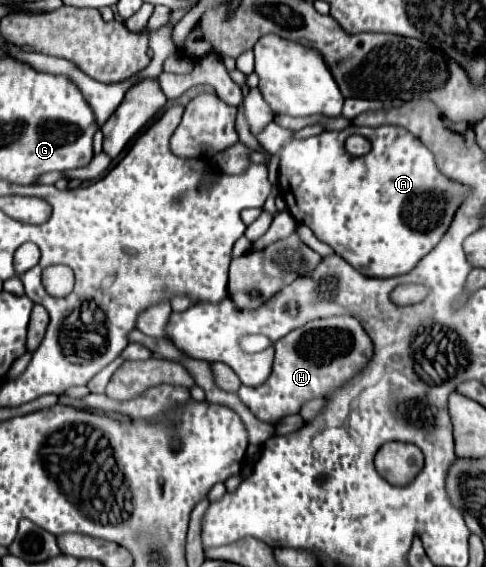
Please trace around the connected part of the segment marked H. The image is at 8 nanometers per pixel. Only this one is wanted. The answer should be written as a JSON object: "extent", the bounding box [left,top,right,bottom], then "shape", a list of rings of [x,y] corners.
{"extent":[238,315,374,425],"shape":[[[336,315],[326,319],[314,319],[286,337],[282,337],[276,345],[274,369],[264,385],[238,389],[240,401],[264,423],[276,425],[286,415],[300,413],[300,407],[316,397],[328,397],[356,375],[360,375],[366,365],[372,361],[374,345],[360,325],[360,321],[352,315]]]}

